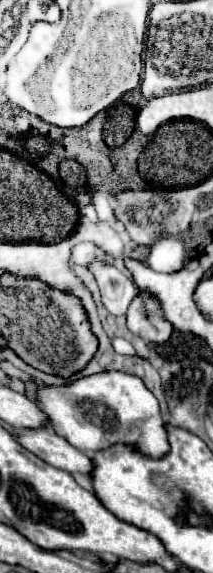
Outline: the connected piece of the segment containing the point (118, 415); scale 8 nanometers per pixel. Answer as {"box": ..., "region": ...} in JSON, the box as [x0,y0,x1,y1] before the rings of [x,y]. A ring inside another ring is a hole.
{"box":[37,371,171,459],"region":[[[105,371],[79,379],[67,387],[39,389],[37,399],[39,407],[49,417],[49,427],[87,455],[103,451],[115,443],[129,445],[135,451],[155,459],[167,455],[167,451],[171,449],[159,403],[155,395],[145,387],[145,383],[135,375],[127,375],[121,371]]]}

